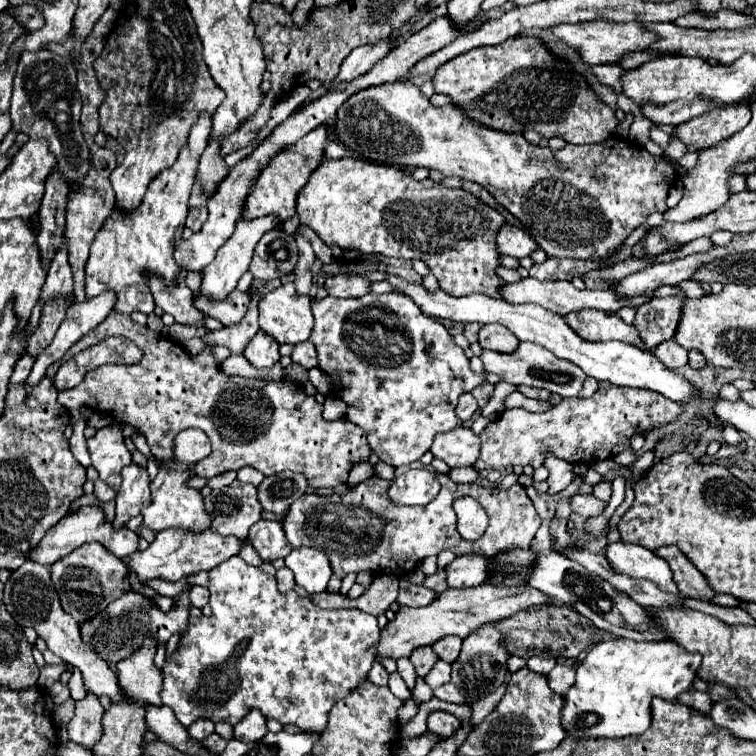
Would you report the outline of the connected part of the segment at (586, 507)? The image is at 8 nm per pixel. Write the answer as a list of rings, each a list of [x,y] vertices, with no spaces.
[[[575,495],[571,501],[573,501],[573,511],[583,517],[597,517],[607,507],[605,501],[599,501],[593,495]]]

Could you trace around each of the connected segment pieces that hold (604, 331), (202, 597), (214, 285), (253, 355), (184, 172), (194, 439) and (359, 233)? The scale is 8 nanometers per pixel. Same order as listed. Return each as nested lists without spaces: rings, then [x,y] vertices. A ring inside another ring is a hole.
[[[583,309],[579,313],[571,313],[565,317],[567,323],[571,325],[571,329],[585,341],[609,341],[609,339],[617,339],[617,341],[623,341],[623,343],[629,343],[629,345],[635,345],[643,351],[647,351],[647,347],[643,347],[643,341],[637,333],[637,329],[633,325],[627,325],[619,315],[615,313],[603,313],[603,311],[597,311],[597,309]]]
[[[191,587],[189,589],[189,601],[191,601],[191,605],[193,607],[205,607],[207,605],[207,601],[209,601],[209,591],[207,591],[207,587]]]
[[[275,215],[249,219],[249,221],[247,219],[239,219],[237,225],[235,225],[235,233],[225,241],[225,245],[219,249],[217,257],[205,267],[205,271],[203,271],[203,285],[201,285],[199,293],[207,295],[211,299],[227,297],[235,289],[235,285],[241,279],[241,275],[249,269],[249,263],[251,263],[251,257],[253,257],[253,251],[255,251],[255,245],[259,243],[259,239],[267,231],[275,229],[277,225],[279,225],[279,217],[275,217]]]
[[[255,333],[255,337],[247,343],[243,355],[255,367],[273,367],[279,361],[279,343],[269,333]]]
[[[201,113],[197,123],[189,131],[187,145],[183,145],[183,151],[179,151],[177,161],[161,171],[147,187],[145,197],[141,199],[141,205],[133,209],[131,213],[117,213],[113,211],[109,219],[103,223],[101,231],[97,233],[93,245],[91,245],[91,255],[85,267],[87,283],[85,291],[87,297],[97,297],[101,291],[115,289],[117,291],[117,313],[131,315],[133,311],[153,311],[153,295],[145,283],[145,277],[155,275],[165,279],[167,285],[175,281],[175,277],[181,273],[179,265],[173,259],[175,243],[181,239],[183,227],[185,227],[185,217],[187,217],[187,201],[191,187],[195,183],[197,175],[197,163],[207,147],[211,131],[211,115]]]
[[[185,429],[175,435],[173,441],[173,457],[171,461],[163,461],[157,477],[151,481],[151,493],[153,501],[149,507],[141,511],[143,525],[159,533],[161,529],[175,527],[175,529],[187,529],[187,531],[203,531],[211,525],[211,515],[205,511],[203,497],[197,489],[187,487],[187,481],[193,475],[193,465],[197,465],[201,459],[205,459],[211,453],[209,437],[203,431],[197,429]]]
[[[343,157],[337,161],[323,159],[299,193],[297,213],[301,225],[311,227],[319,239],[329,245],[337,261],[363,261],[371,255],[423,259],[437,277],[439,287],[451,293],[451,297],[481,293],[503,299],[499,297],[499,285],[505,283],[497,275],[499,251],[495,245],[495,233],[505,223],[505,217],[465,189],[447,189],[443,183],[431,179],[415,181],[409,173],[393,165],[377,165],[357,157]]]

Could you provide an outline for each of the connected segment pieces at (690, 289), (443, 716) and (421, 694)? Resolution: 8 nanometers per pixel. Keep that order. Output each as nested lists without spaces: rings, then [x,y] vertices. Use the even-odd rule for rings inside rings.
[[[693,279],[683,281],[677,287],[681,287],[683,289],[686,296],[690,298],[700,298],[706,294],[701,284]]]
[[[433,711],[427,719],[427,731],[437,733],[439,737],[451,737],[459,729],[459,719],[445,711]]]
[[[417,677],[417,687],[413,689],[413,699],[417,703],[423,703],[423,701],[429,701],[433,697],[433,689],[425,683],[425,679]]]

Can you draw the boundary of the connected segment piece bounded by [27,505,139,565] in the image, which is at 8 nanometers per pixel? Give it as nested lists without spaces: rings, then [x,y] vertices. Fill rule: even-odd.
[[[85,505],[85,507],[79,507],[71,513],[67,513],[57,525],[53,525],[45,537],[41,539],[41,543],[29,551],[27,559],[29,561],[35,561],[35,563],[41,563],[41,565],[53,565],[55,561],[59,561],[61,557],[69,555],[73,549],[85,545],[85,543],[101,543],[109,553],[113,553],[115,557],[119,559],[127,559],[131,553],[135,553],[137,549],[137,543],[139,543],[139,537],[129,531],[127,527],[123,529],[115,529],[107,519],[105,519],[105,513],[101,507],[95,507],[95,505]]]

